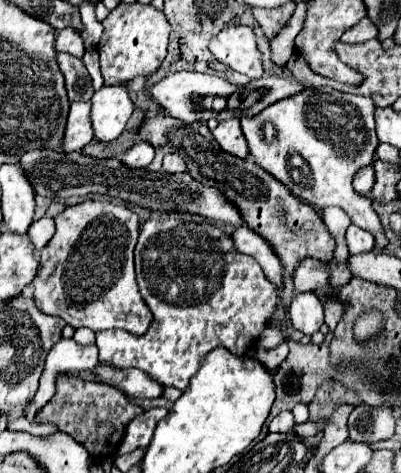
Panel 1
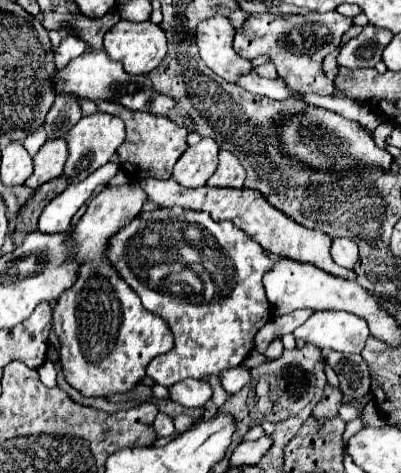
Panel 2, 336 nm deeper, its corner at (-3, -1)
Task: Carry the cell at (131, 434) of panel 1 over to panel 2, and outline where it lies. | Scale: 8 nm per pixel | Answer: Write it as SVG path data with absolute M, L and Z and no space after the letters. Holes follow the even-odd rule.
M157 414L157 418L155 418L155 422L153 422L153 428L155 428L155 432L159 434L159 436L171 436L173 432L175 432L175 428L173 428L173 420L167 416L167 414Z

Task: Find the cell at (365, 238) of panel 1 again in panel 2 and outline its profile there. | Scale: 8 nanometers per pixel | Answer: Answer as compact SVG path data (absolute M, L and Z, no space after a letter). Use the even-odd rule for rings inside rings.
M335 238L331 246L331 258L343 268L353 268L359 258L359 248L351 238Z

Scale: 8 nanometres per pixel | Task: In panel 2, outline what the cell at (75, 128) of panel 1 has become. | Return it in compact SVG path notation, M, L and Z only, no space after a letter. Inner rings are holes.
M53 138L47 140L41 150L33 158L35 172L25 182L31 188L39 188L41 184L57 178L63 174L63 166L67 162L67 140L65 138Z

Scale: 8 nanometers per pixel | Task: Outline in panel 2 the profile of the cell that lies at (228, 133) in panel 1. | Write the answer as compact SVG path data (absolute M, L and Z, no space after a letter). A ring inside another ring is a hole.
M221 150L219 152L219 166L215 170L215 174L207 180L207 186L235 186L241 188L245 182L245 170L239 162L239 158L235 158L235 154Z

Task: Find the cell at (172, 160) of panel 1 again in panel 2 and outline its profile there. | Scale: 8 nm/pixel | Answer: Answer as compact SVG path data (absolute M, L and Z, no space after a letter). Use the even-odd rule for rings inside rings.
M203 138L199 144L189 146L173 168L173 178L185 188L205 186L217 168L219 144L213 138Z

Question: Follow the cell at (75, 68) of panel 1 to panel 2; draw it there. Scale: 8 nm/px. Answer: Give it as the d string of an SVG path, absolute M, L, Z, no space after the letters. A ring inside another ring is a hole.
M59 92L55 104L47 112L47 120L45 120L47 138L67 136L69 130L79 122L79 118L81 118L79 98L75 98L75 94Z

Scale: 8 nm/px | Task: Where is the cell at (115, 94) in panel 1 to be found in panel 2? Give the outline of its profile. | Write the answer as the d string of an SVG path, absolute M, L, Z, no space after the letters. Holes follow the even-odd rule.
M95 112L91 116L83 116L77 122L77 126L67 134L69 160L65 164L63 174L71 182L81 182L91 172L95 172L99 166L107 164L111 160L111 156L117 152L119 144L123 144L123 140L125 140L125 126L123 126L121 118L115 118L115 116L103 114L103 112Z

